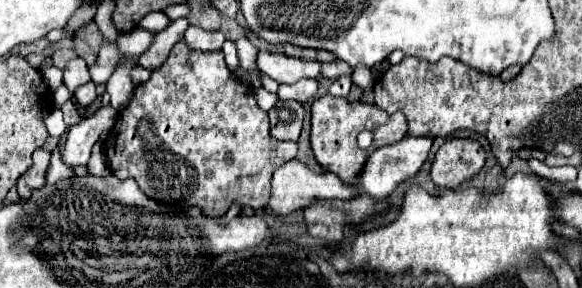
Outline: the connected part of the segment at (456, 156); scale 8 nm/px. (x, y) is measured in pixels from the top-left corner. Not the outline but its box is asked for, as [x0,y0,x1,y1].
[431,139,485,189]

